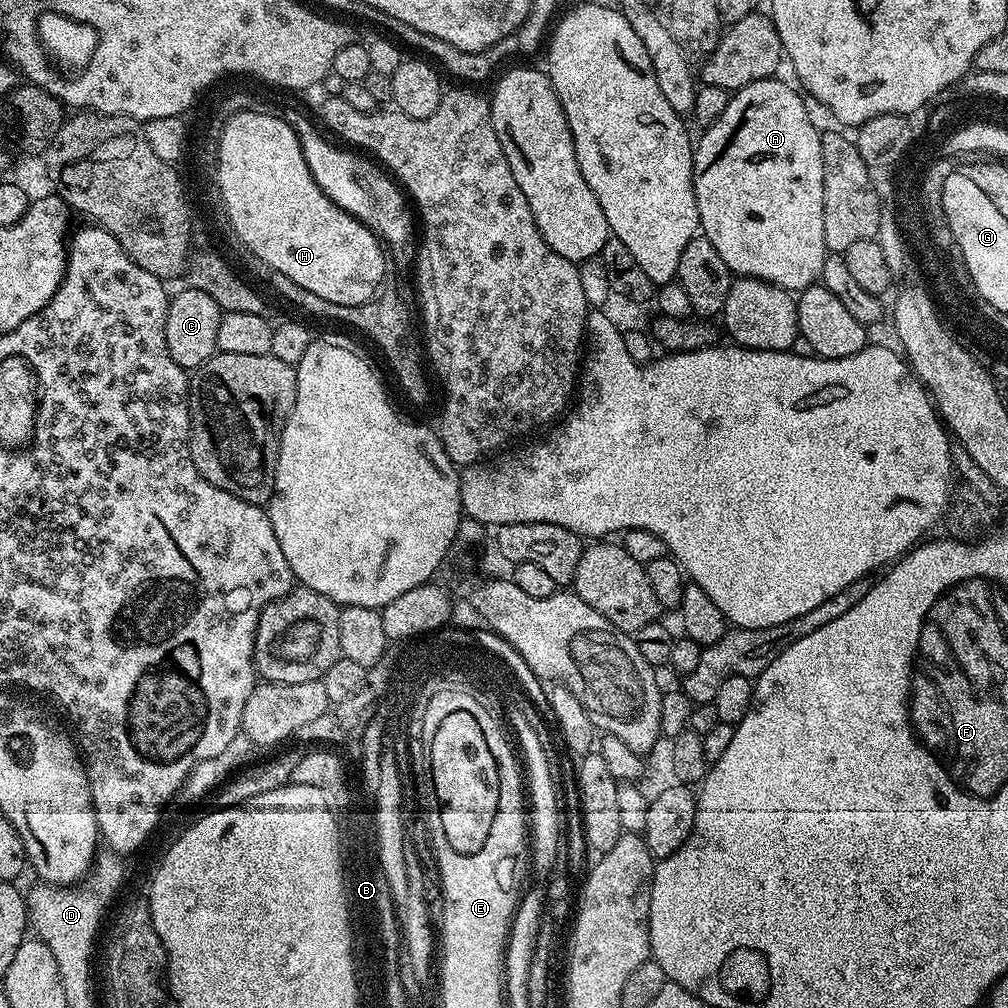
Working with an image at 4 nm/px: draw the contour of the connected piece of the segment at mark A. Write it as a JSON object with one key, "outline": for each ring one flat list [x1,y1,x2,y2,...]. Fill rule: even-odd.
{"outline":[[775,78,750,82,728,98,722,118,699,133,692,154,692,185,700,215,699,231,722,254,737,277,752,276,793,294,820,279,828,247,822,234,824,167,820,133,806,116,804,96]]}

